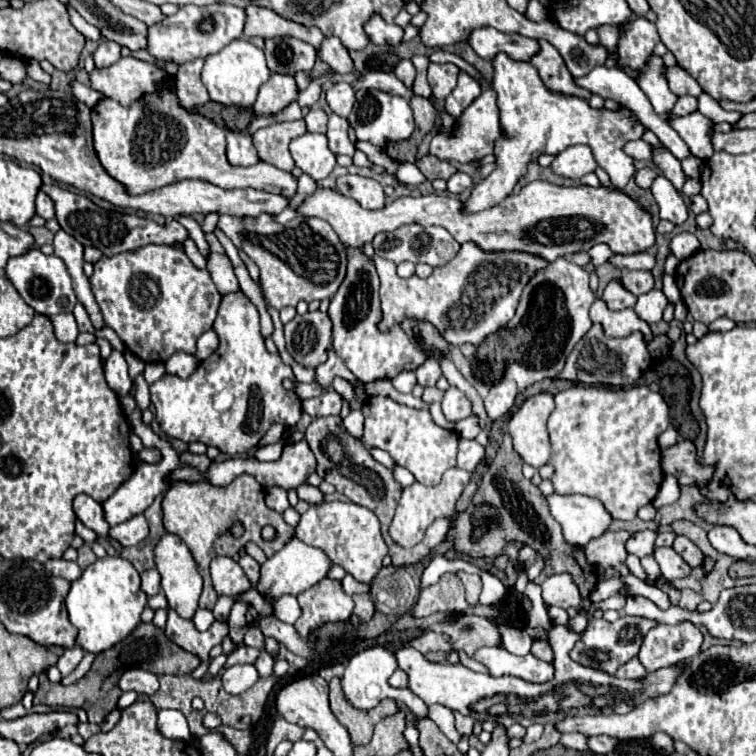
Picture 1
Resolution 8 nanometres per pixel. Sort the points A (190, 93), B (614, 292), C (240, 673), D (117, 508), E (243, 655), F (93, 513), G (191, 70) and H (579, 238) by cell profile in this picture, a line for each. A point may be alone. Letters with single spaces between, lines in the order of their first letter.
A G
B
C
D
E
F
H

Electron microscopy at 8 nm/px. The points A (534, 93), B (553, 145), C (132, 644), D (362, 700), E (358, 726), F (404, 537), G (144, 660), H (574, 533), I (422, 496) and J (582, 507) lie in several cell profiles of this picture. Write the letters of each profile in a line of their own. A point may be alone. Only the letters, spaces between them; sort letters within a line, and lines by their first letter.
A B
C G
D
E
F I
H J

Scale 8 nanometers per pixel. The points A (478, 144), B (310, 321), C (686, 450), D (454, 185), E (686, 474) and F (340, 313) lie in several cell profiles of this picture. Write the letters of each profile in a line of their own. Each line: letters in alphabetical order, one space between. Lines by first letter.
A
B
C E
D
F

